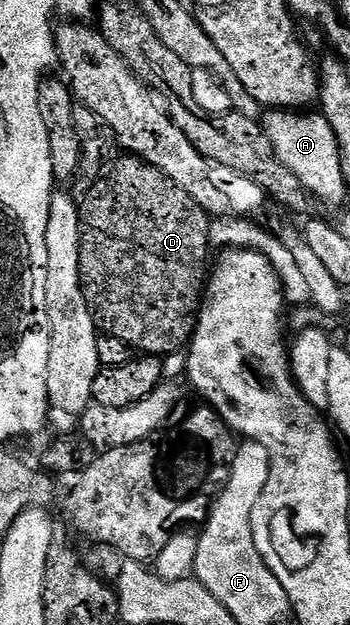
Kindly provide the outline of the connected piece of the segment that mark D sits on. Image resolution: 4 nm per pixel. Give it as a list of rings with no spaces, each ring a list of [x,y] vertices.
[[[134,157],[116,158],[110,164],[106,174],[94,180],[90,187],[91,192],[88,193],[87,200],[82,200],[79,209],[79,228],[81,229],[79,276],[83,286],[83,299],[87,302],[89,313],[95,322],[95,330],[123,341],[125,345],[143,355],[156,357],[172,355],[174,351],[180,350],[190,340],[191,332],[195,329],[197,312],[205,290],[205,272],[209,267],[209,259],[207,263],[207,247],[212,246],[212,220],[209,218],[207,211],[201,209],[201,205],[197,205],[197,201],[193,201],[193,197],[189,197],[189,193],[181,190],[171,179],[166,179],[157,168],[151,167],[148,163],[144,163],[143,160]]]

